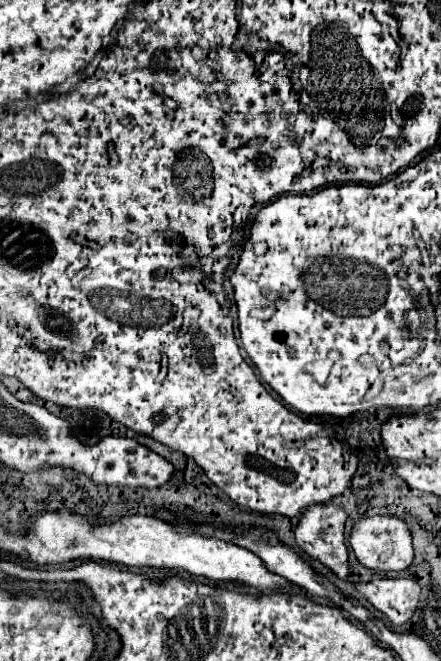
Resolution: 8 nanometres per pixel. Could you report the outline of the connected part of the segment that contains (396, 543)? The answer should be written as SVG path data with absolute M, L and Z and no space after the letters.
M372 516L362 518L354 524L350 545L357 556L357 560L375 570L405 570L413 560L412 536L403 520L395 516Z

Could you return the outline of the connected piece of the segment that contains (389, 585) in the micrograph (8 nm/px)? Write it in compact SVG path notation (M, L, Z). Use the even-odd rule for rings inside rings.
M413 578L373 580L367 584L353 584L353 588L365 596L381 614L385 614L397 628L411 620L421 596L421 586Z

